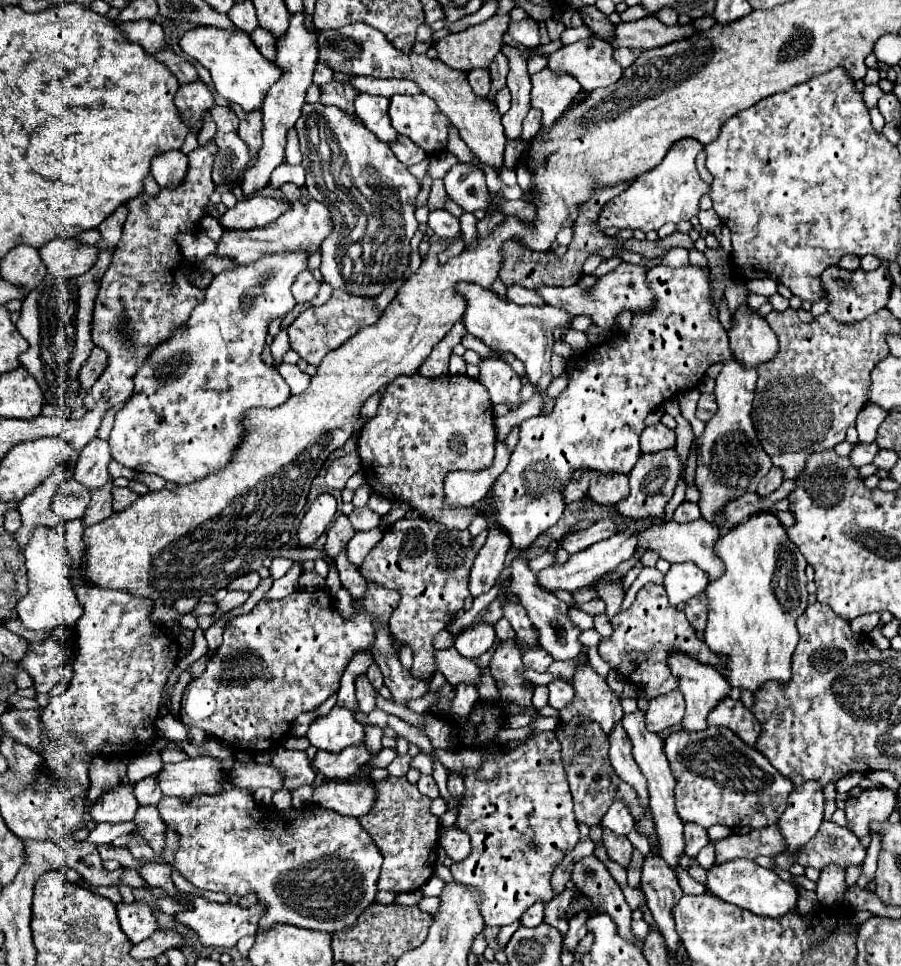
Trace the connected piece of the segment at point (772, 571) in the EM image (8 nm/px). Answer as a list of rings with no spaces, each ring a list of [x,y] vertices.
[[[769,512],[749,516],[747,522],[719,538],[715,554],[725,564],[725,574],[707,586],[709,620],[705,642],[713,654],[725,656],[723,676],[731,688],[757,692],[767,680],[787,684],[791,656],[799,642],[795,620],[807,608],[805,558],[789,542],[785,528]]]

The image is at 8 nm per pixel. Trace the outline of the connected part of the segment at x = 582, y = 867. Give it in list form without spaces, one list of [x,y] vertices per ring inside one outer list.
[[[595,856],[577,862],[571,878],[575,886],[595,902],[597,912],[611,914],[613,922],[619,926],[619,934],[643,948],[643,942],[631,934],[631,908],[625,902],[621,888]]]

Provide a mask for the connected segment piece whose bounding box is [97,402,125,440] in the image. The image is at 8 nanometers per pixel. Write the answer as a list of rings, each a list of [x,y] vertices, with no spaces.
[[[124,403],[118,404],[115,406],[115,408],[111,408],[105,415],[102,424],[100,426],[100,429],[98,430],[97,437],[103,440],[108,440],[110,432],[113,428],[115,414],[117,410],[120,410],[120,408],[123,406]]]

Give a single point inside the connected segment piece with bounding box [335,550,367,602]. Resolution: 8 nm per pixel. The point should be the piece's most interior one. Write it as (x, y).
(350, 578)

